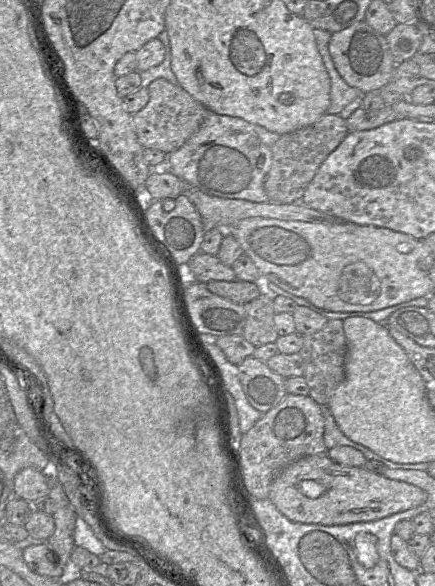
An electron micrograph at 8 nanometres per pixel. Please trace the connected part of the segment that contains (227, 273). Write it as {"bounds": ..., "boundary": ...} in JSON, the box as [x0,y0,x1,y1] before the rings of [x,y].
{"bounds":[187,252,237,284],"boundary":[[[199,252],[187,264],[197,282],[206,284],[209,281],[237,280],[232,267],[224,265],[217,256]]]}

